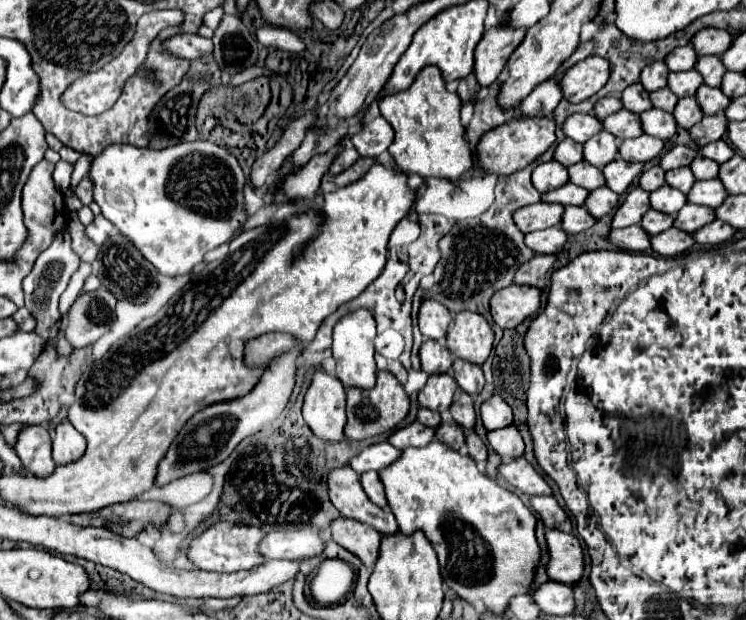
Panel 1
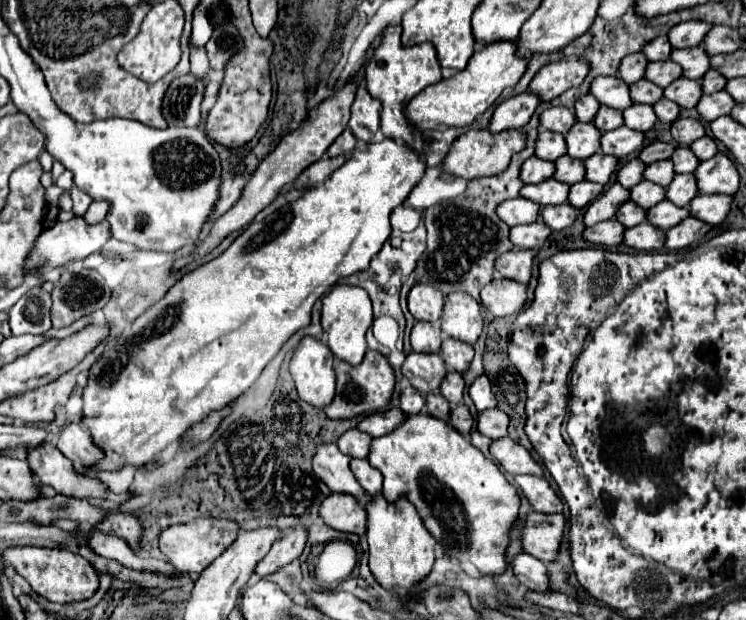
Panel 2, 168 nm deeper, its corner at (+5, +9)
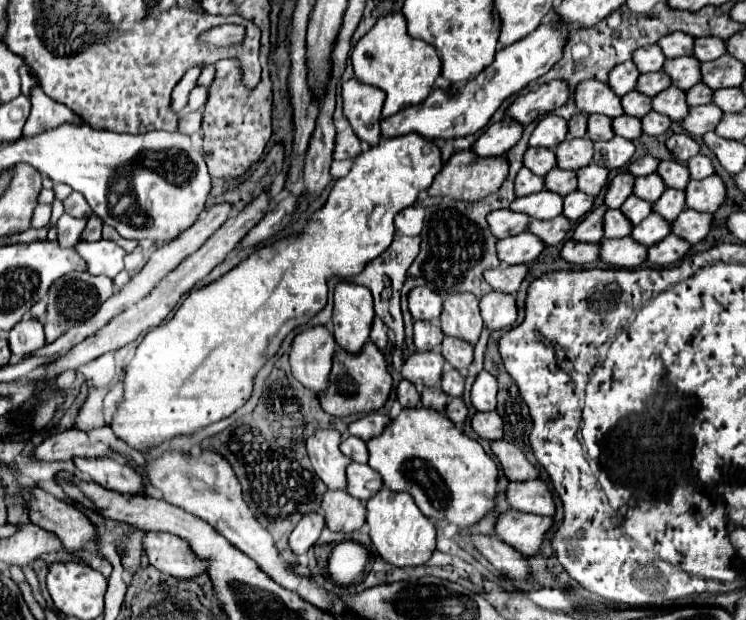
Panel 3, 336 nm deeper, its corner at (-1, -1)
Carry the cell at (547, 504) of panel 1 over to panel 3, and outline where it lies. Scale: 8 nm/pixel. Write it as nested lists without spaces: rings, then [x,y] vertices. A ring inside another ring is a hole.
[[[539,478],[527,480],[527,482],[509,482],[505,498],[511,504],[511,508],[519,512],[531,512],[531,514],[541,514],[541,516],[555,514],[553,496],[547,484]]]

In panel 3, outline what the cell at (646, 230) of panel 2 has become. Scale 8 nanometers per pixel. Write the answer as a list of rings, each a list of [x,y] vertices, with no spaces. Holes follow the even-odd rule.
[[[629,236],[625,238],[603,238],[599,244],[599,260],[615,268],[639,268],[645,264],[645,246],[637,246]]]

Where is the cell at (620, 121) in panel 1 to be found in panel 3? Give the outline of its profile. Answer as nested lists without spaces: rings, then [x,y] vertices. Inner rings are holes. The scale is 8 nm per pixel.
[[[587,114],[587,136],[597,142],[597,140],[609,140],[613,138],[613,128],[611,120],[603,114]]]

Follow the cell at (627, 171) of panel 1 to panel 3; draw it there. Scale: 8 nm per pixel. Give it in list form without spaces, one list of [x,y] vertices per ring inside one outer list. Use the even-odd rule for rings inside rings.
[[[589,164],[577,170],[577,190],[589,194],[589,196],[597,196],[601,192],[601,188],[607,184],[607,174],[609,170],[605,170],[603,166],[597,164]]]

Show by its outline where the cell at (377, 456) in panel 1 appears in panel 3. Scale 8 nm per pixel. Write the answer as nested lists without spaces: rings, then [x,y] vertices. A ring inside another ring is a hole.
[[[349,436],[341,442],[341,452],[355,460],[355,462],[367,462],[367,444],[361,440],[361,438],[355,438],[355,436]]]

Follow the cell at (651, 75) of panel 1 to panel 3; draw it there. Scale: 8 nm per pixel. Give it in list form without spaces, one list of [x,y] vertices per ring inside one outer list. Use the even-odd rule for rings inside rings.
[[[627,60],[627,62],[617,64],[617,66],[609,72],[607,84],[611,86],[611,90],[613,90],[617,96],[625,96],[629,90],[635,90],[637,78],[639,78],[637,68],[633,66],[631,60]]]

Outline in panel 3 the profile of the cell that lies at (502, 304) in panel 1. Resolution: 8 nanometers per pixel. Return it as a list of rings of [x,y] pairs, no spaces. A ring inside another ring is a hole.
[[[489,292],[479,300],[479,310],[485,326],[489,330],[503,330],[515,324],[517,320],[517,306],[511,294]]]

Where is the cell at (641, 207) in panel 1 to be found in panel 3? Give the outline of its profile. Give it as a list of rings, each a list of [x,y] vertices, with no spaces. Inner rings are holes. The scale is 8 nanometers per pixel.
[[[605,206],[589,212],[577,226],[573,232],[573,240],[577,242],[589,242],[589,244],[597,244],[603,234],[601,234],[601,214],[605,214]]]

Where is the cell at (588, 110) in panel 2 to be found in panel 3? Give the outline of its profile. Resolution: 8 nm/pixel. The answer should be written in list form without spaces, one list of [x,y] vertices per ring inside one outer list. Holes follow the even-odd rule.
[[[575,114],[569,120],[569,134],[573,138],[583,138],[587,134],[587,122],[585,122],[585,114]]]

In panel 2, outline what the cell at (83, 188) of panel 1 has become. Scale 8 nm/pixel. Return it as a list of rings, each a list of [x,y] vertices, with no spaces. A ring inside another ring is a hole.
[[[77,186],[71,188],[71,200],[73,200],[73,212],[75,212],[77,216],[83,216],[85,210],[89,208],[89,204],[91,204],[91,196],[87,196],[87,194],[85,194],[83,190],[79,190]]]

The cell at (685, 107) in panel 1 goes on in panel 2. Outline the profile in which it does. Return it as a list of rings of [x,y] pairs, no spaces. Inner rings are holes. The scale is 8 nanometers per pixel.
[[[661,98],[653,108],[655,108],[655,114],[657,114],[657,120],[669,122],[669,124],[675,122],[679,118],[679,112],[681,112],[679,104],[675,104],[673,100],[667,100],[667,98]]]

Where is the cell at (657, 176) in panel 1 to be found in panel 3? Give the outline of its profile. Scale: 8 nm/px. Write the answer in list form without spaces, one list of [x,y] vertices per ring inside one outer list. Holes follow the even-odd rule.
[[[621,170],[607,186],[607,192],[605,192],[605,206],[607,208],[619,208],[627,196],[631,196],[631,190],[633,190],[633,176],[625,170]]]

